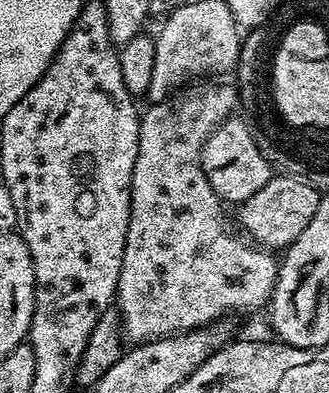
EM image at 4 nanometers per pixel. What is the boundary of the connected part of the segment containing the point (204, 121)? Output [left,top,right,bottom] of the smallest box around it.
[114,82,278,345]

